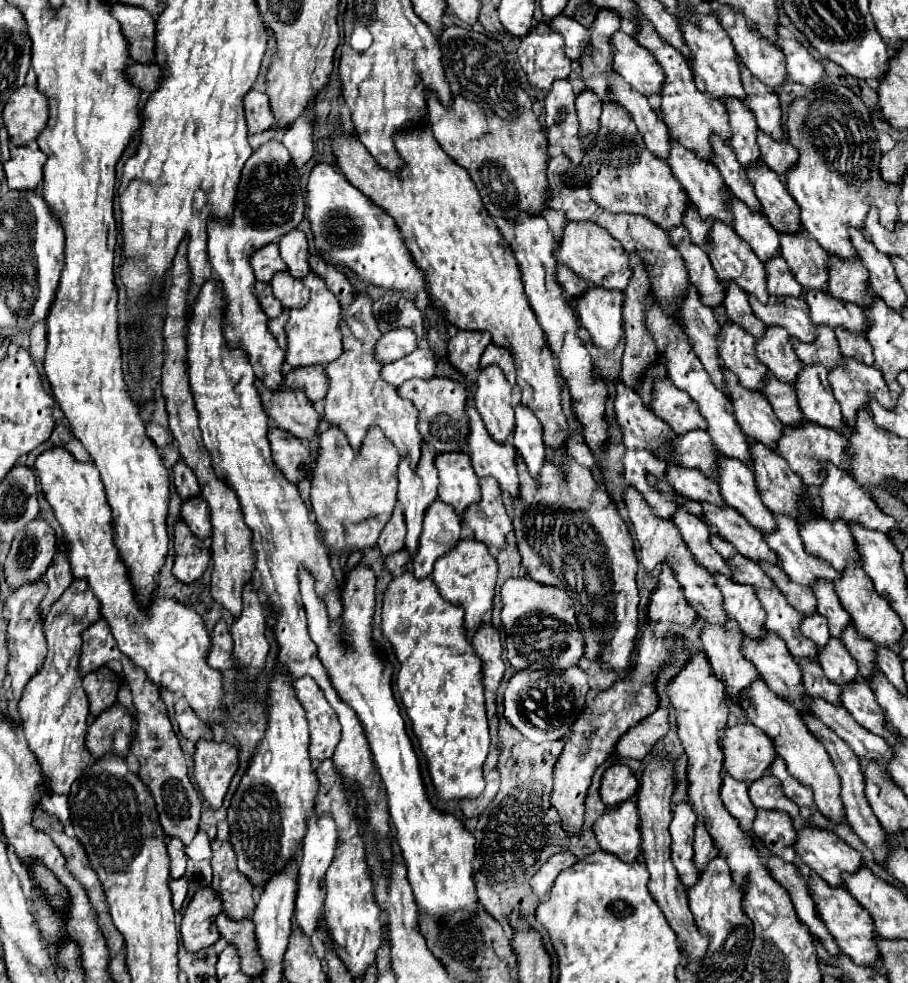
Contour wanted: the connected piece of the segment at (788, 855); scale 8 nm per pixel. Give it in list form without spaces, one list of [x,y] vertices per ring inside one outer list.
[[[757,811],[753,831],[757,833],[757,837],[761,837],[761,841],[773,855],[777,855],[789,863],[795,861],[797,855],[791,847],[793,847],[793,841],[797,839],[797,831],[795,831],[793,819],[787,813]]]

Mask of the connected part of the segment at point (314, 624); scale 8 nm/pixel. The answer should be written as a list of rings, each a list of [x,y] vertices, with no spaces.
[[[359,561],[345,571],[343,583],[339,587],[339,599],[343,603],[343,615],[339,621],[329,619],[325,601],[315,593],[315,577],[307,569],[301,569],[297,575],[301,585],[301,599],[307,609],[309,633],[319,647],[319,659],[325,665],[333,687],[337,687],[337,693],[341,693],[341,699],[357,713],[367,735],[375,769],[381,775],[381,783],[385,785],[395,841],[405,859],[407,879],[413,887],[419,911],[433,917],[449,915],[457,909],[475,911],[477,895],[471,863],[475,857],[475,837],[455,815],[435,809],[427,797],[419,771],[419,759],[407,735],[399,705],[393,697],[393,669],[383,663],[371,633],[375,613],[373,569]]]

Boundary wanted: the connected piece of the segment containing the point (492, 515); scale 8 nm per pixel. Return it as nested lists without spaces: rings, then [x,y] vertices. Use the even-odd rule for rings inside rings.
[[[481,479],[481,501],[471,505],[463,519],[473,529],[475,539],[489,545],[493,551],[505,549],[505,537],[513,531],[513,523],[503,505],[503,493],[497,481]]]

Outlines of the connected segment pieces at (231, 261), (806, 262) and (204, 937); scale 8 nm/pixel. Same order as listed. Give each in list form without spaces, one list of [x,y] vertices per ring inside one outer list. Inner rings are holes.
[[[267,141],[247,159],[247,163],[245,163],[245,167],[241,171],[241,181],[239,181],[239,189],[237,189],[237,197],[235,197],[233,219],[221,221],[223,229],[219,229],[219,219],[209,219],[207,255],[209,255],[211,267],[213,267],[213,273],[223,281],[223,289],[225,289],[225,297],[227,297],[227,305],[225,305],[225,337],[227,337],[227,341],[231,345],[237,343],[237,347],[241,347],[241,349],[245,349],[249,353],[249,361],[253,365],[255,375],[267,387],[281,387],[281,383],[283,383],[281,365],[285,361],[285,351],[279,349],[275,337],[267,329],[267,321],[269,319],[261,311],[259,301],[255,297],[255,275],[253,275],[249,257],[257,249],[261,249],[261,245],[275,243],[285,233],[297,229],[297,225],[303,221],[303,217],[305,217],[305,197],[303,197],[303,191],[301,191],[301,177],[299,177],[297,167],[293,165],[293,159],[289,157],[289,149],[285,149],[285,145],[279,143],[279,141]]]
[[[807,233],[781,235],[781,255],[803,289],[829,291],[829,271],[825,265],[829,255]]]
[[[203,887],[195,893],[185,909],[181,923],[181,937],[187,951],[201,951],[213,945],[221,935],[217,933],[215,919],[221,913],[221,899],[211,887]]]

